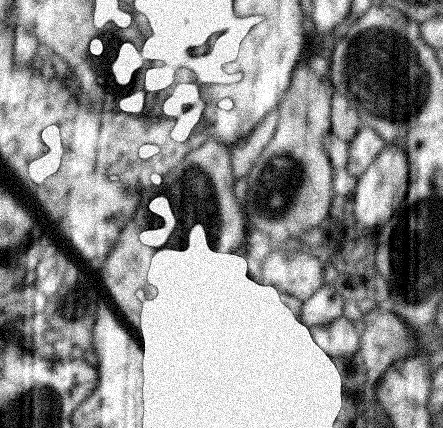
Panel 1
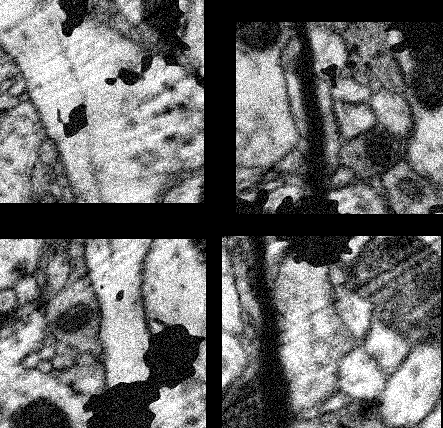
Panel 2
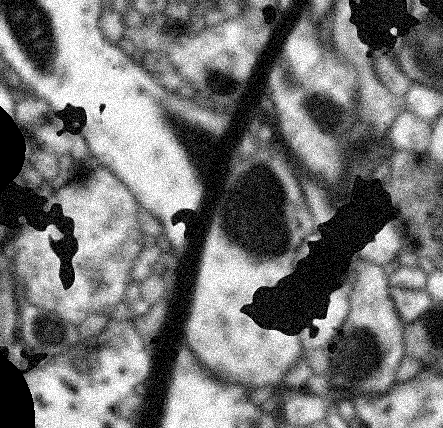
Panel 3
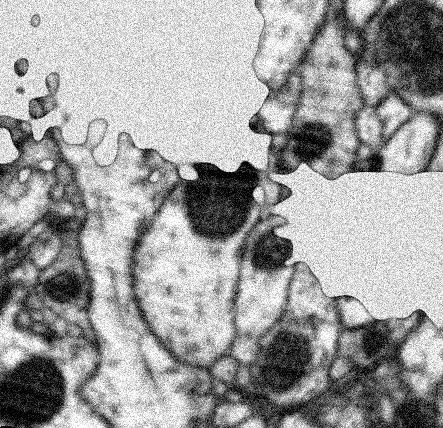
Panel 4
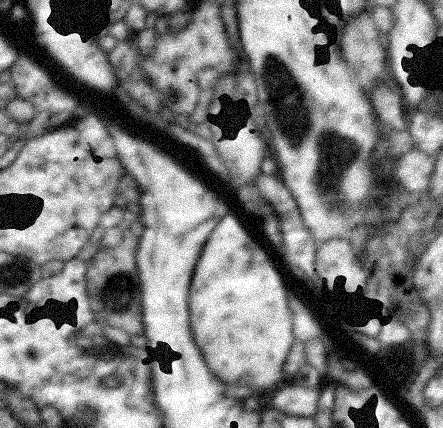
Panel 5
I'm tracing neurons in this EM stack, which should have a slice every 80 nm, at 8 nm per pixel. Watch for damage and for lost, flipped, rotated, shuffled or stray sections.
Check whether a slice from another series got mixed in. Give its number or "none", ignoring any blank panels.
none

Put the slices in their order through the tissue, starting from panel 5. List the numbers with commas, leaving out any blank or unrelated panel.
5, 3, 2, 4, 1

